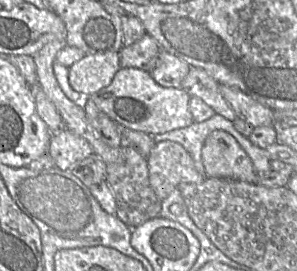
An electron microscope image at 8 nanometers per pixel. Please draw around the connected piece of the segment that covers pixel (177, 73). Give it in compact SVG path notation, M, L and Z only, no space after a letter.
M161 49L155 68L150 74L162 87L181 88L191 68L185 61Z

